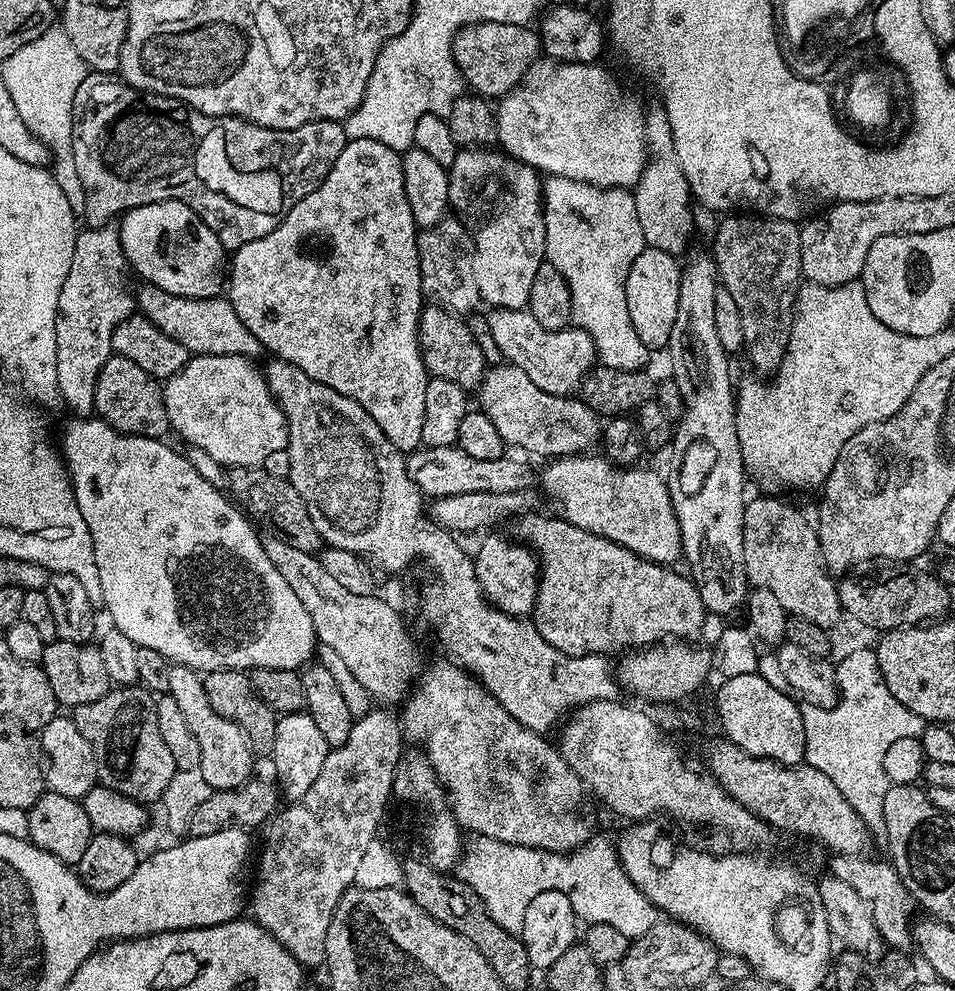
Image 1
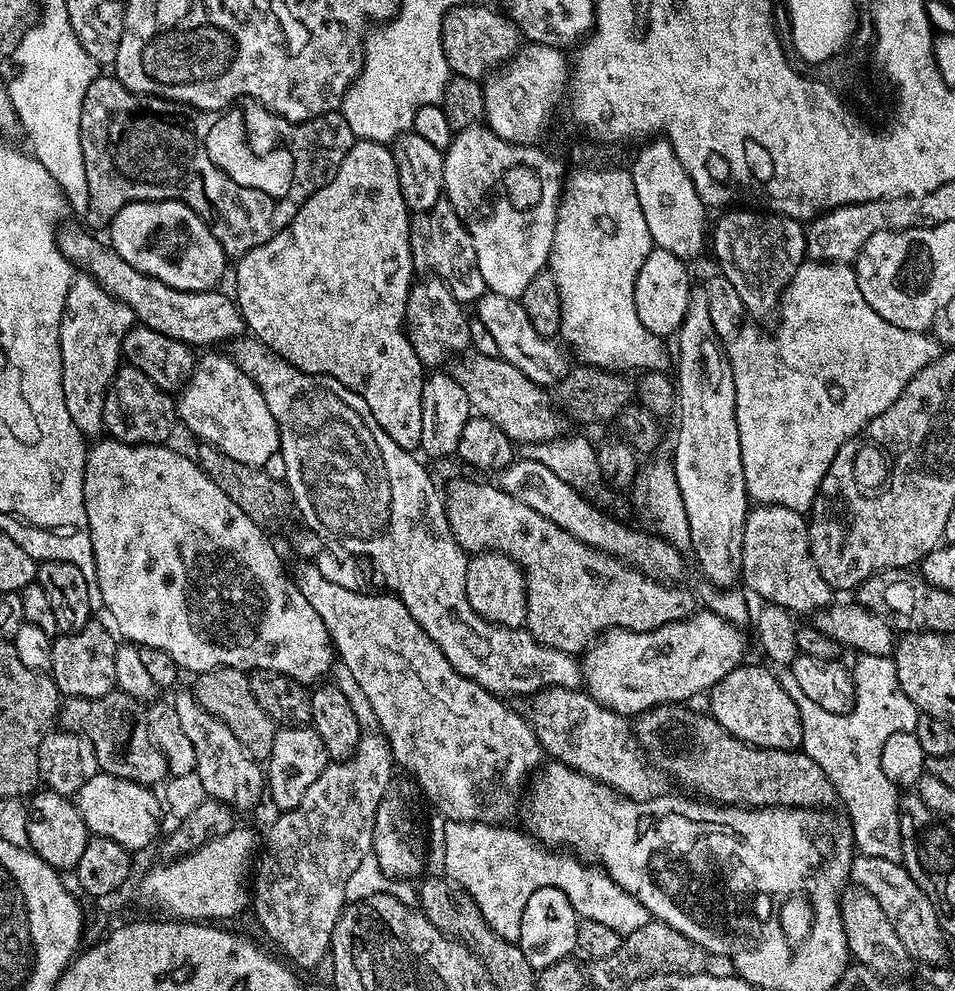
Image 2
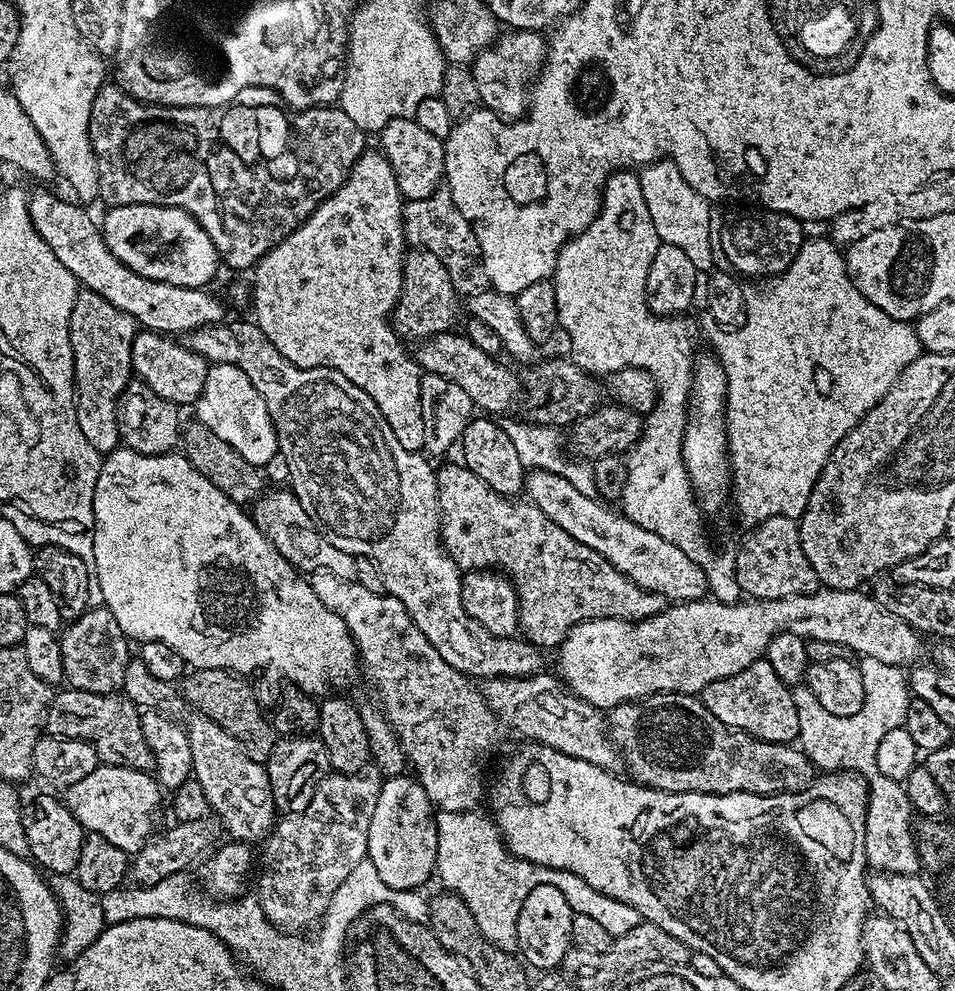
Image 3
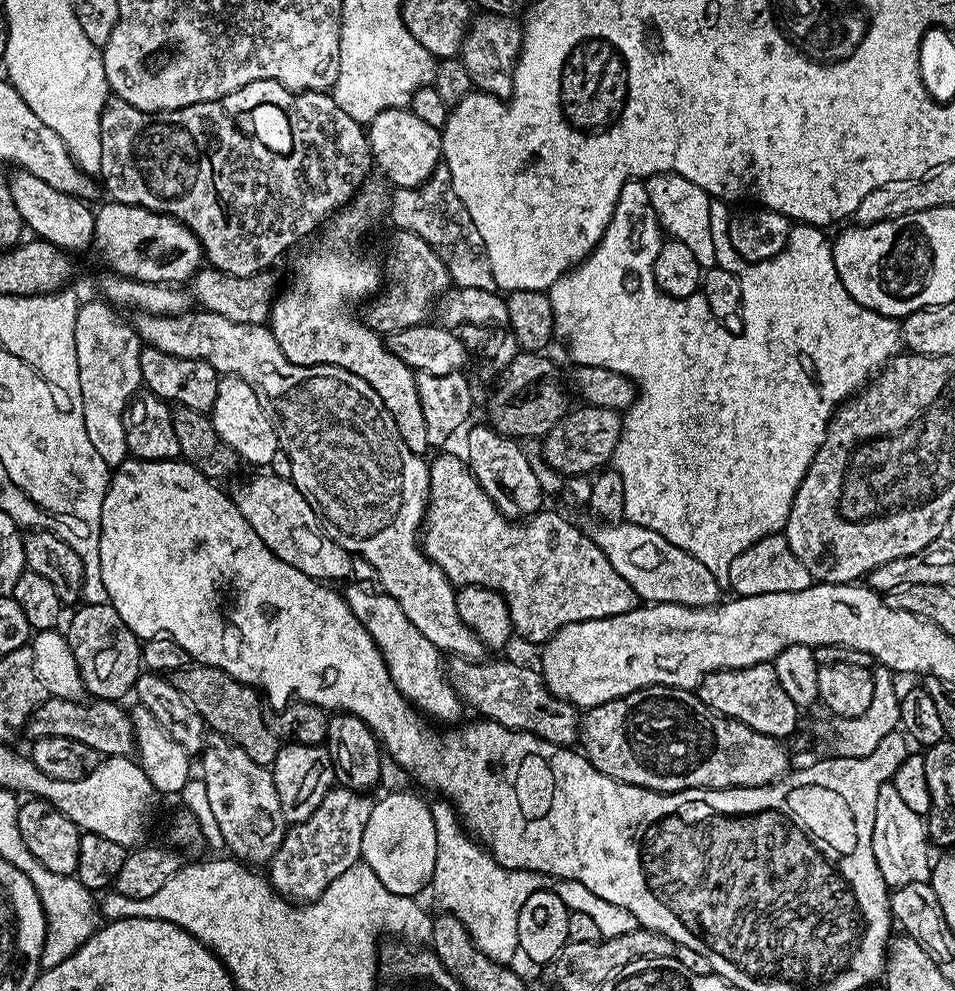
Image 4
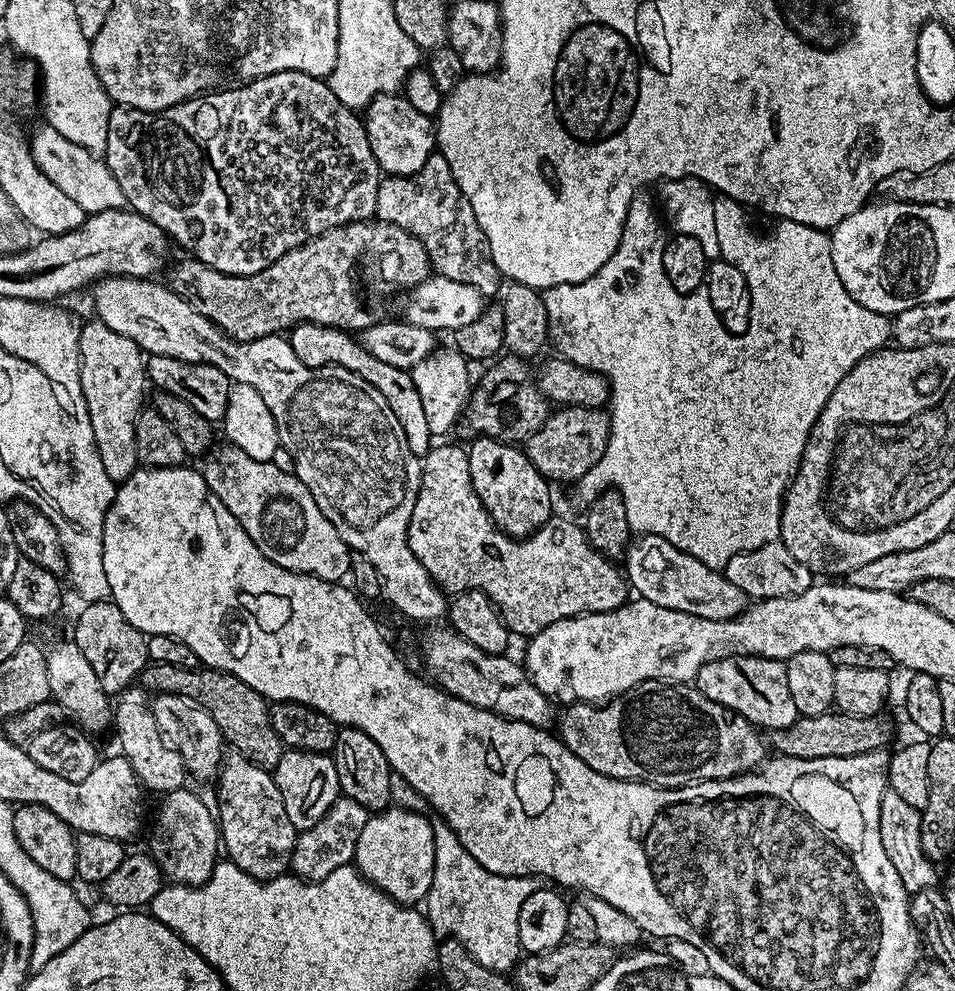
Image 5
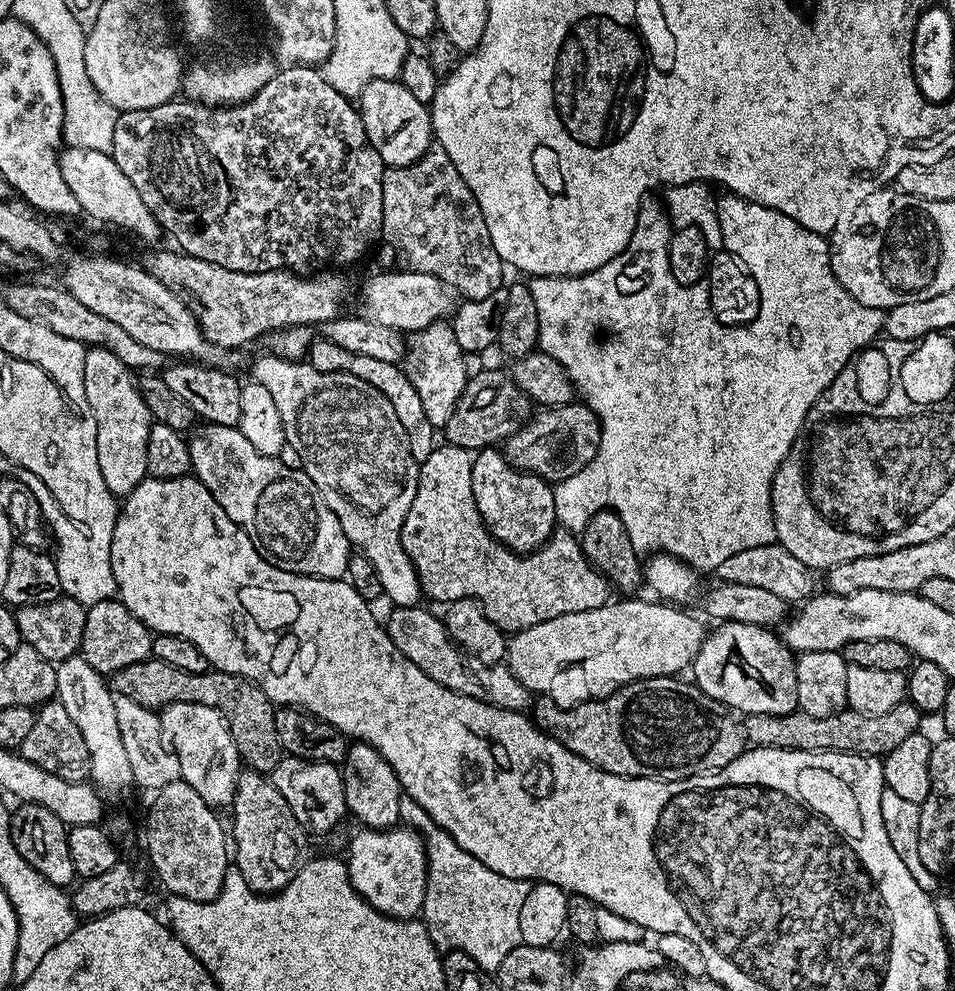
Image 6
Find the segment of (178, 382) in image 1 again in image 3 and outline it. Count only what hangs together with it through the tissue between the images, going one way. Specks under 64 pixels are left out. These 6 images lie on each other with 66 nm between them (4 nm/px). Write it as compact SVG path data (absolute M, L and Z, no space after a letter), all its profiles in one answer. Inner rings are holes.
M212 364L209 367L206 386L202 386L202 394L196 399L194 411L199 423L210 426L210 430L214 430L222 442L230 442L230 446L238 450L246 462L263 466L270 462L270 458L274 458L278 449L270 410L266 410L266 402L262 394L258 394L254 382L250 382L250 378L246 378L238 366Z

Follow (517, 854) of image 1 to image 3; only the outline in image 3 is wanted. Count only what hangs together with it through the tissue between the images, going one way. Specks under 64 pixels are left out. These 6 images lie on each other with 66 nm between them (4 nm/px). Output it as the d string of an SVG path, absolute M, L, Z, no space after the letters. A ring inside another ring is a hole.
M480 810L436 812L438 854L435 875L438 880L440 876L447 891L462 898L462 902L470 906L470 914L474 914L478 930L482 930L482 934L494 942L494 946L511 953L517 951L518 914L522 914L522 902L526 902L526 894L535 888L560 888L562 894L566 894L566 902L570 902L573 913L595 918L614 938L641 924L640 915L634 906L594 890L594 886L590 886L590 882L582 882L578 874L538 866L518 858L505 846L495 819L488 814L483 816L482 813Z

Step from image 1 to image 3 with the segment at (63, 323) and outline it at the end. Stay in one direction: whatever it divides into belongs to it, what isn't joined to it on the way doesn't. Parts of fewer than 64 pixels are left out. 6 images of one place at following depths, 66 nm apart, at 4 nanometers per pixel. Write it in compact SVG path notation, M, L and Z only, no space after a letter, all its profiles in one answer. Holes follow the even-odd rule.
M87 290L76 293L74 310L70 314L70 345L76 363L76 402L74 411L82 434L90 438L90 446L101 454L121 447L116 405L126 386L133 379L132 347L138 331L130 314L110 306L106 298Z

